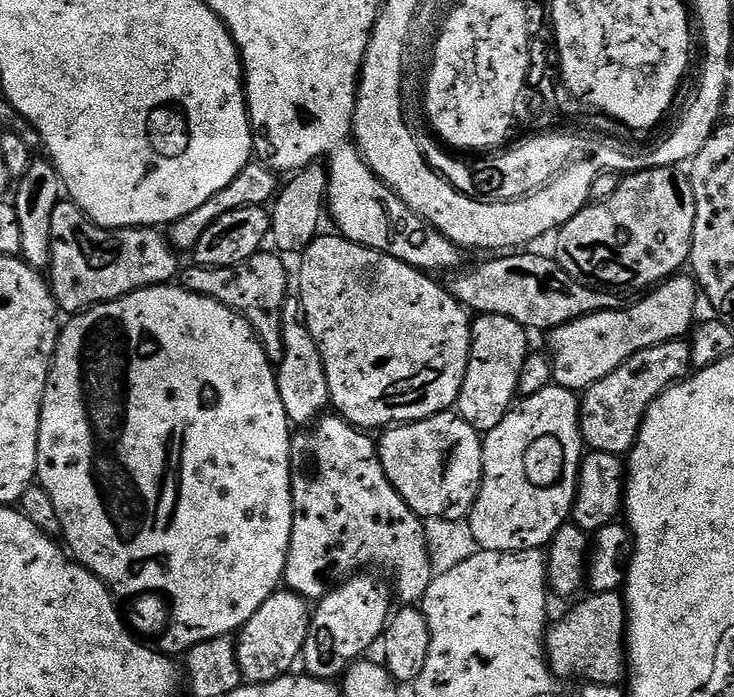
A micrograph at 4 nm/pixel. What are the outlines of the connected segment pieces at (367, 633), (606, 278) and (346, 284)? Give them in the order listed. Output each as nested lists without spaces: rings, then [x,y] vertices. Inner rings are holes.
[[[357,574],[325,594],[315,605],[302,653],[302,668],[317,680],[335,681],[383,637],[394,608],[390,588],[376,574]],[[389,596],[389,597],[388,597]],[[336,676],[336,677],[335,677]]]
[[[679,167],[650,168],[636,172],[633,176],[625,175],[620,181],[618,190],[606,202],[589,203],[570,222],[566,222],[555,233],[556,263],[587,288],[599,288],[613,294],[620,292],[640,292],[651,289],[661,282],[677,275],[680,268],[689,263],[688,255],[694,238],[694,190],[687,171]]]
[[[339,234],[331,235],[317,235],[311,246],[299,257],[300,293],[298,293],[304,321],[322,354],[322,366],[326,370],[326,382],[330,386],[331,407],[349,424],[354,424],[361,430],[373,430],[372,428],[384,430],[397,424],[412,424],[415,420],[425,420],[438,415],[439,412],[449,411],[460,397],[472,345],[472,320],[464,305],[457,302],[451,291],[445,285],[443,288],[436,281],[439,279],[433,278],[429,273],[410,266],[385,252],[376,252],[373,248],[350,242]]]

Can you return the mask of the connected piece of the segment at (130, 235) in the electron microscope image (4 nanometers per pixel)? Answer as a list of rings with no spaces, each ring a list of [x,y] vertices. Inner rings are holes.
[[[67,198],[61,199],[60,204],[54,206],[54,214],[50,217],[50,254],[50,287],[61,313],[86,312],[96,304],[117,300],[131,292],[152,288],[156,284],[167,284],[175,281],[178,276],[178,256],[163,231],[156,228],[100,228],[88,219],[88,215],[78,205]]]

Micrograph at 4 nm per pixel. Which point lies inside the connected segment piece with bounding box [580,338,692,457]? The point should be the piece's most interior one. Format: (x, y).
(612, 410)

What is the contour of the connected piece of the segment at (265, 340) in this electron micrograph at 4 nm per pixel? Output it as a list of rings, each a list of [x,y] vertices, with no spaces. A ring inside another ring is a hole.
[[[261,250],[238,266],[204,268],[201,264],[193,263],[192,268],[186,269],[185,272],[183,269],[178,276],[179,283],[186,291],[214,298],[219,304],[226,305],[242,318],[246,318],[246,322],[250,322],[250,326],[260,337],[260,344],[266,350],[268,360],[273,366],[282,362],[282,314],[284,302],[290,296],[288,268],[279,259],[283,260],[275,251]]]

